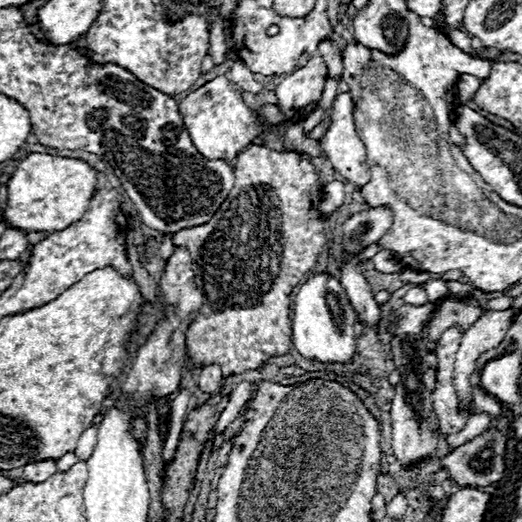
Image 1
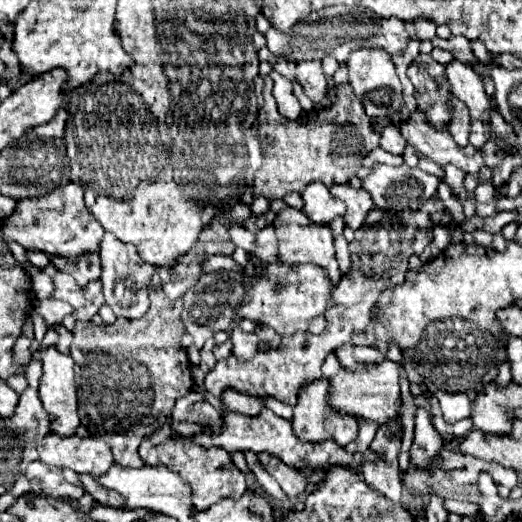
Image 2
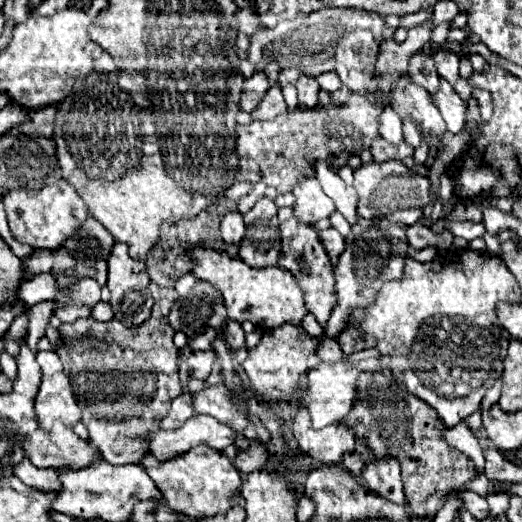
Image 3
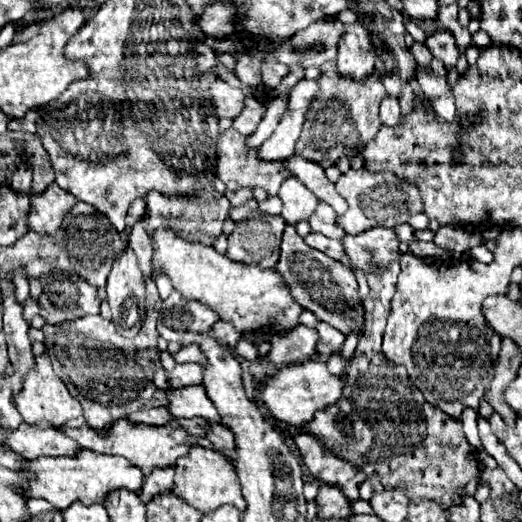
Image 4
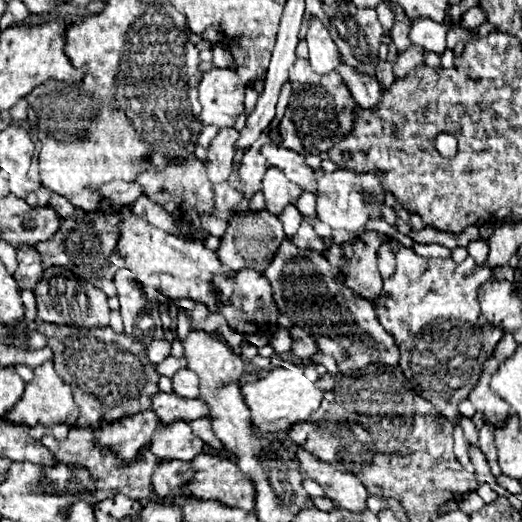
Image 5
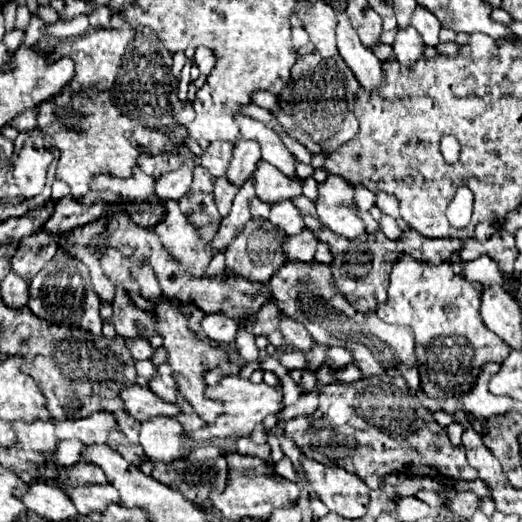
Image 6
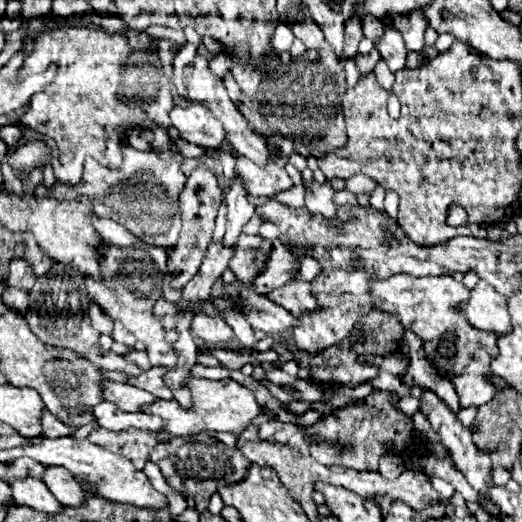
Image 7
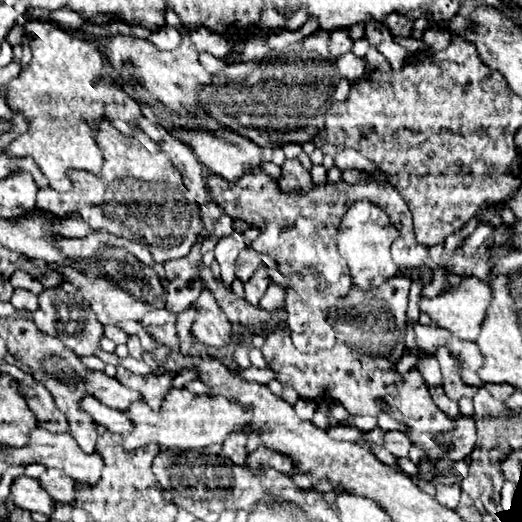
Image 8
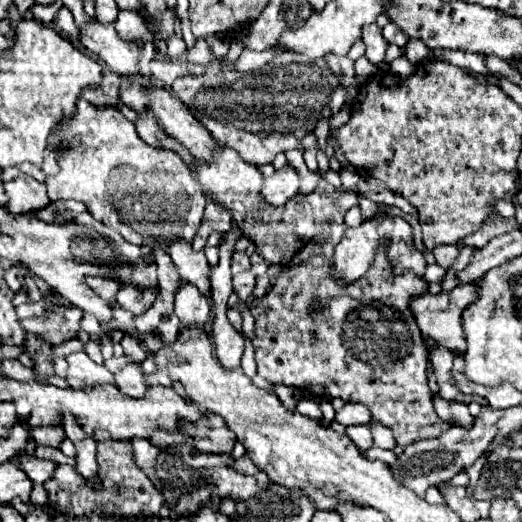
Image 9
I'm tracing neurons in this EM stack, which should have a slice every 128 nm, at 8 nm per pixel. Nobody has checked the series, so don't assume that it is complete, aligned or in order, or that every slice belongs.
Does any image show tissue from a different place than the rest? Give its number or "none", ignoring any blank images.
1

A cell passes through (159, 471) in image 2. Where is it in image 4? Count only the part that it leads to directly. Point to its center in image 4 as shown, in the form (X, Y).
(90, 478)

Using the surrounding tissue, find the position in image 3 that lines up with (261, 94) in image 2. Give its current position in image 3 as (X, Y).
(261, 94)

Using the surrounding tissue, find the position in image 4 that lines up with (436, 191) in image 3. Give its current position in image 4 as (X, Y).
(441, 197)

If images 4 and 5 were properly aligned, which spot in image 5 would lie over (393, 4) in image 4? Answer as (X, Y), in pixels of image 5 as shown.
(371, 10)

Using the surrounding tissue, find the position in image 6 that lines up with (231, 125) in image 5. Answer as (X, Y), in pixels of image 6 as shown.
(236, 129)

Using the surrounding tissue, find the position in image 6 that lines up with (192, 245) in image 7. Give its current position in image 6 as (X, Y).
(193, 239)

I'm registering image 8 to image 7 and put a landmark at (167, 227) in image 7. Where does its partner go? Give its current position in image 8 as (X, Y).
(170, 234)

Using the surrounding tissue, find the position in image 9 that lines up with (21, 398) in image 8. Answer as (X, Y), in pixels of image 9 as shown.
(14, 391)

